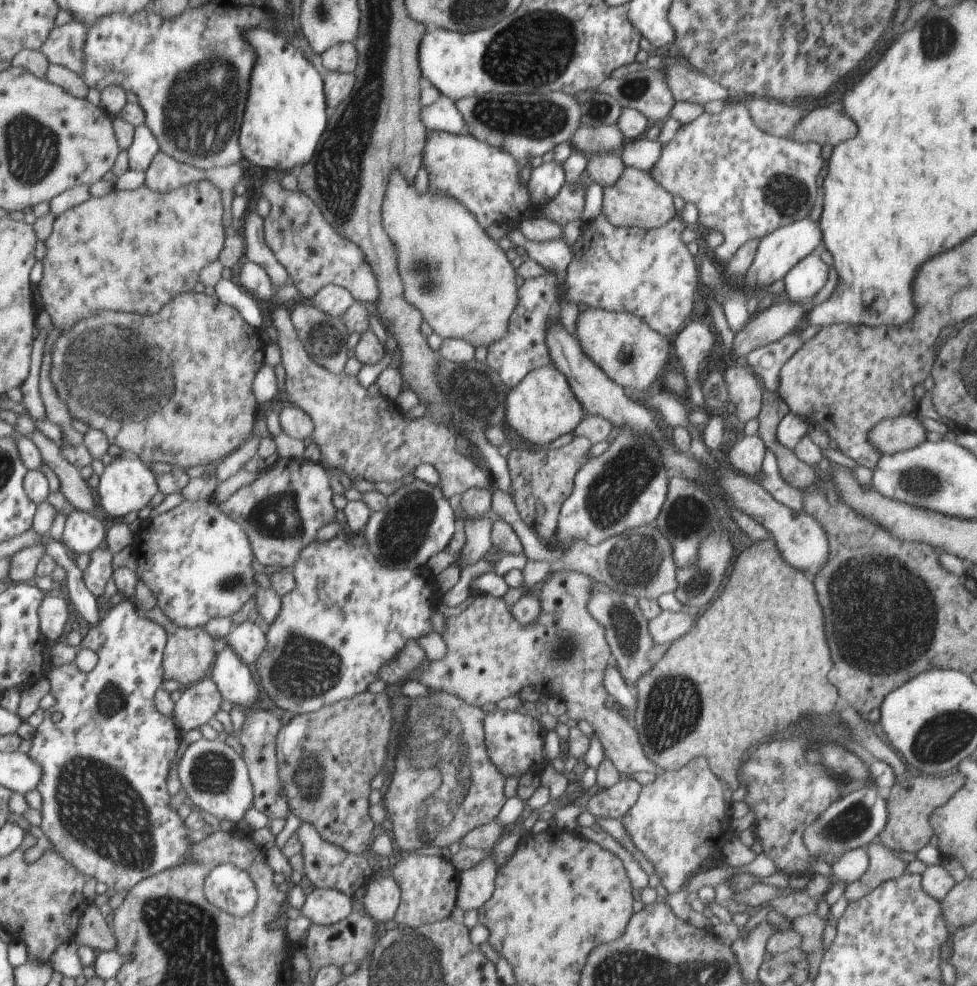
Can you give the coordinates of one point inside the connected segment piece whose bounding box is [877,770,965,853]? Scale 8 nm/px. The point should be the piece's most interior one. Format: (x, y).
(912, 801)

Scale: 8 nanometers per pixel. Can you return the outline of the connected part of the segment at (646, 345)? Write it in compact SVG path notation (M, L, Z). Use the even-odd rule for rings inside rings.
M589 307L579 314L576 336L582 351L604 375L622 388L634 388L648 393L650 386L659 380L670 356L670 342L645 324L638 316L628 312L616 313Z

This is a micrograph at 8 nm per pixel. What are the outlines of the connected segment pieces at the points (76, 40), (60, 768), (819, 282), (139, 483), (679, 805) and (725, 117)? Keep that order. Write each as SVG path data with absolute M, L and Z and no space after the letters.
M73 18L64 26L54 25L52 32L46 37L46 42L42 44L41 51L49 59L49 63L81 74L84 62L84 40L86 40L86 27Z
M122 601L106 613L100 624L92 625L88 632L84 631L83 637L78 648L85 647L93 650L98 655L98 664L88 674L82 672L74 661L60 668L52 667L50 675L48 675L49 693L56 699L56 704L50 709L44 710L44 722L37 728L36 735L32 739L32 749L27 753L36 763L41 763L44 772L41 783L37 787L43 801L42 825L40 827L55 846L55 850L58 850L58 853L62 854L67 862L78 868L81 874L86 874L87 878L94 877L97 881L107 884L109 888L115 888L116 891L130 890L147 877L165 869L177 868L182 864L182 860L188 852L188 842L184 840L188 830L184 828L178 812L174 808L170 808L170 794L166 790L168 766L178 750L178 730L172 722L172 717L162 716L154 708L154 694L162 682L162 650L165 650L168 636L157 623L142 616L134 603Z
M818 254L807 255L800 260L784 278L786 289L783 293L791 301L811 302L814 295L819 292L827 283L829 277L829 266L824 263Z
M114 458L108 466L103 469L99 476L98 482L98 496L101 513L106 516L114 516L114 518L122 518L132 510L140 510L144 508L152 496L158 492L156 478L150 472L148 466L144 466L142 460L138 458Z
M695 757L679 770L662 771L652 784L643 786L638 801L621 821L636 848L653 861L665 892L679 892L687 878L721 863L719 851L732 834L728 802L728 788L712 773L706 758Z
M733 101L728 103L725 110L718 114L702 114L699 118L696 118L693 122L689 124L684 124L678 130L678 133L674 136L674 139L663 146L662 159L658 160L658 163L654 166L652 171L649 171L651 176L662 187L672 196L681 196L685 202L694 202L698 206L699 210L699 220L697 224L706 228L707 232L719 231L724 238L724 252L716 250L716 255L713 257L720 263L730 261L739 249L744 246L746 242L753 239L761 240L765 238L768 234L774 233L778 228L787 226L792 222L804 217L808 217L811 214L814 204L818 202L818 176L824 168L824 158L822 158L822 145L817 143L800 143L790 137L776 137L775 135L770 135L765 131L759 130L752 121L750 114L748 113L746 101Z

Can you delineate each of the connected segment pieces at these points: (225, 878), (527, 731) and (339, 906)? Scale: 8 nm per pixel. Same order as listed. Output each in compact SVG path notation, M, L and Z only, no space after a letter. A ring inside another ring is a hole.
M224 863L205 881L205 898L220 911L234 917L252 915L260 901L256 881L240 867Z
M496 709L485 717L483 728L485 731L485 746L489 758L493 760L498 770L508 778L515 775L520 778L526 770L533 770L539 775L542 766L548 764L544 760L545 728L531 715Z
M316 887L307 896L301 911L302 916L310 919L312 923L332 925L346 920L357 908L350 896L330 887L328 889Z

